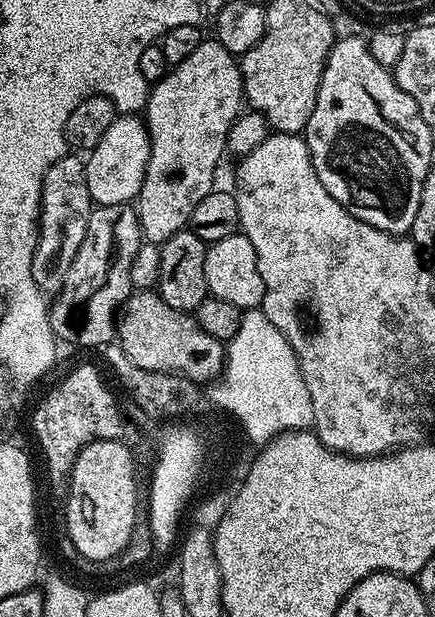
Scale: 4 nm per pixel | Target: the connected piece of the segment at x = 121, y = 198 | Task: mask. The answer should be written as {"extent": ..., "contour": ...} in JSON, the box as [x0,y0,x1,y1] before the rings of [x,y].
{"extent":[85,114,149,205],"contour":[[[121,114],[107,126],[103,138],[88,153],[85,160],[87,190],[94,205],[129,204],[141,194],[141,183],[149,161],[149,134],[140,119],[133,114]]]}

